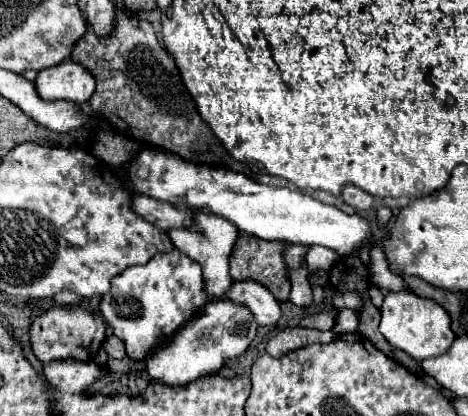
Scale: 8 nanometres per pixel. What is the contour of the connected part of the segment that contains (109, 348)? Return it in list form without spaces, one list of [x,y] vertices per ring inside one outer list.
[[[108,336],[108,338],[106,338],[106,342],[104,342],[104,350],[108,352],[108,356],[118,358],[118,360],[122,360],[122,358],[126,356],[124,342],[122,342],[120,338],[116,338],[116,336]]]

